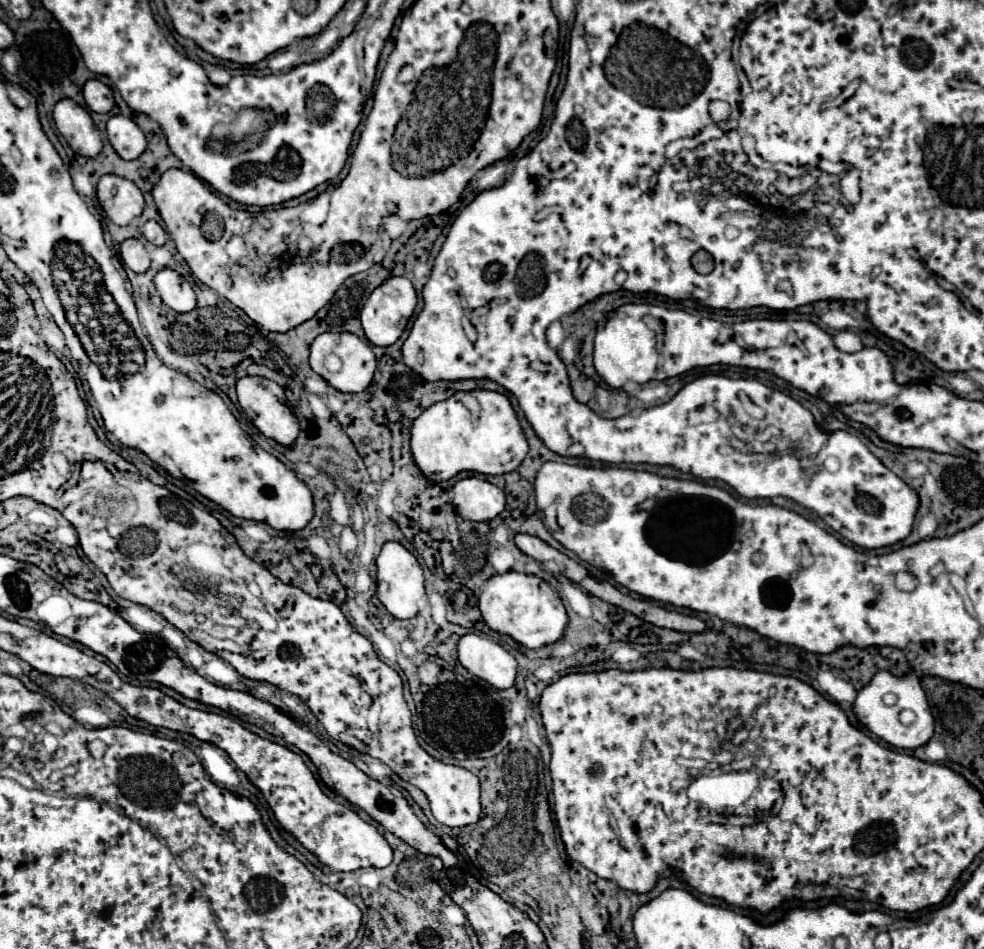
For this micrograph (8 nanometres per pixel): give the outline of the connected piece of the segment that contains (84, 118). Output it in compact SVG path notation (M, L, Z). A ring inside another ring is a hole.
M62 99L56 103L54 123L60 135L78 155L96 157L102 151L102 139L90 113L72 99Z

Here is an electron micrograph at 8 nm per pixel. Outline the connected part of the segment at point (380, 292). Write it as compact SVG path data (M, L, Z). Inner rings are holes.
M406 277L386 279L380 287L376 287L372 291L372 295L366 301L366 305L362 309L362 315L360 315L368 341L372 345L380 345L380 347L388 347L388 345L396 343L398 337L402 335L402 331L406 329L408 319L412 317L416 305L418 305L418 295L416 295L414 285L410 283L410 279L406 279Z

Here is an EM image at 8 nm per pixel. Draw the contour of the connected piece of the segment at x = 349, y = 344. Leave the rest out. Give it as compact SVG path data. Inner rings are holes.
M322 333L310 345L310 367L320 377L324 377L328 381L328 385L332 385L334 389L338 389L342 393L360 393L372 381L372 375L374 375L374 369L376 369L376 357L372 353L372 347L356 335L350 335L350 333ZM328 355L336 355L342 361L342 367L336 373L328 371L326 365L324 365Z

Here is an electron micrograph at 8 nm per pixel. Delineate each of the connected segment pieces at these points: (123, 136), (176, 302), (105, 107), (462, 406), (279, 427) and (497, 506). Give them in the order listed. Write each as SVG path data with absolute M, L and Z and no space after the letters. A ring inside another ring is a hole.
M114 115L108 121L108 139L122 159L136 159L146 149L142 129L124 115Z
M174 269L158 271L154 285L162 297L162 301L178 313L188 313L196 307L196 295L192 285L178 275Z
M92 79L84 85L84 99L94 113L108 113L114 107L112 89L98 79Z
M460 391L458 395L452 395L450 399L442 403L434 403L428 407L412 425L412 455L418 465L418 469L430 479L432 483L448 481L460 471L474 471L474 473L484 473L484 475L504 475L510 471L516 471L520 463L524 461L528 453L528 441L522 433L520 421L516 417L516 411L510 405L510 399L502 393L496 391L470 391L464 393ZM470 401L476 401L480 407L470 409Z
M242 377L236 383L236 393L238 393L238 403L242 407L242 411L246 413L246 417L270 439L282 443L282 445L290 445L294 443L294 439L300 433L298 427L298 419L296 415L290 411L290 407L286 405L286 397L284 397L284 389L266 379L266 377Z
M466 477L452 487L452 501L460 517L490 521L504 511L504 491L486 479Z

